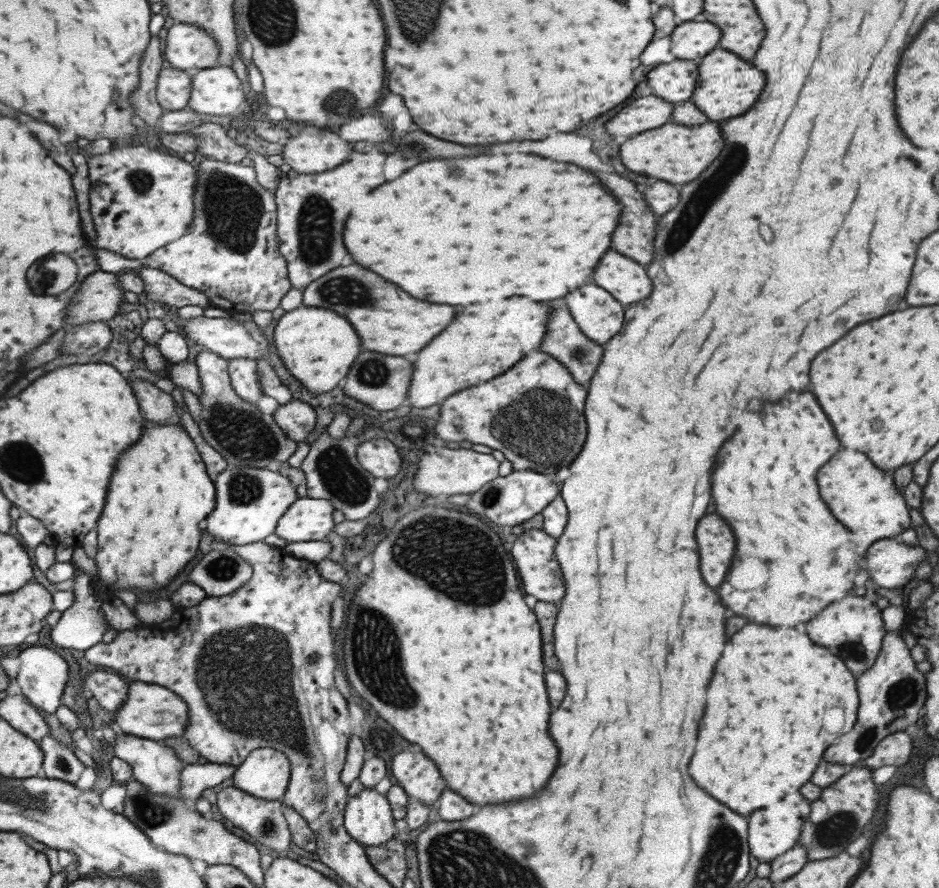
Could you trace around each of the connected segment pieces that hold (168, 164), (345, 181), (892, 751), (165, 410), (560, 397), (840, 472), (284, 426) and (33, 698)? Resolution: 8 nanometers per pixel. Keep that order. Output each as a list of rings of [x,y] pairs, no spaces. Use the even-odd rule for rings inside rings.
[[[145,146],[94,153],[88,166],[97,248],[119,253],[128,259],[144,259],[183,234],[193,214],[193,166]]]
[[[377,150],[367,154],[353,152],[345,164],[333,170],[313,174],[299,174],[291,169],[281,172],[273,192],[276,204],[276,240],[293,288],[303,290],[312,280],[331,271],[331,268],[351,264],[351,258],[341,244],[343,218],[349,216],[349,208],[353,208],[361,196],[385,182],[383,160],[385,156]]]
[[[897,731],[885,736],[873,750],[871,756],[867,756],[858,765],[874,769],[880,766],[899,766],[903,764],[911,754],[911,739],[904,731]]]
[[[133,380],[130,384],[137,394],[137,399],[140,401],[141,409],[147,420],[158,425],[177,422],[175,403],[170,395],[145,380]]]
[[[529,352],[529,356],[523,356],[521,362],[513,364],[513,368],[509,368],[501,376],[495,376],[485,384],[465,388],[445,398],[439,405],[434,424],[435,436],[445,442],[467,441],[473,445],[480,444],[500,450],[504,459],[511,462],[513,472],[529,470],[553,477],[557,470],[571,464],[585,443],[586,422],[583,406],[586,396],[586,386],[575,383],[560,362],[544,352]]]
[[[835,452],[825,466],[817,470],[817,488],[821,500],[829,504],[829,512],[833,512],[833,516],[841,520],[845,528],[851,528],[849,534],[859,542],[861,548],[867,548],[877,539],[894,538],[895,534],[909,528],[907,506],[895,490],[891,476],[877,470],[861,452]]]
[[[291,400],[272,413],[274,423],[291,441],[299,444],[315,426],[315,412],[307,403]]]
[[[47,646],[27,647],[18,658],[20,670],[17,674],[17,684],[20,685],[20,690],[39,710],[47,713],[57,712],[57,708],[63,704],[63,690],[69,682],[69,664],[65,662],[65,658]]]

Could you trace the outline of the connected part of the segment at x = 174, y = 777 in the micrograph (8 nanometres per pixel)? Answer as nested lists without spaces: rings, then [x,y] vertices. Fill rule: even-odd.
[[[117,733],[115,739],[114,754],[128,762],[134,768],[134,780],[138,780],[149,792],[155,794],[164,794],[174,798],[180,796],[180,772],[183,770],[185,763],[176,755],[176,752],[160,741],[147,740],[125,734]]]

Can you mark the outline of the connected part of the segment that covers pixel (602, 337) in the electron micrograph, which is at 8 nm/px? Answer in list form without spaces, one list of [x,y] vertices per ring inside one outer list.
[[[583,284],[565,296],[567,310],[579,330],[599,345],[606,343],[623,326],[625,306],[595,284]]]

